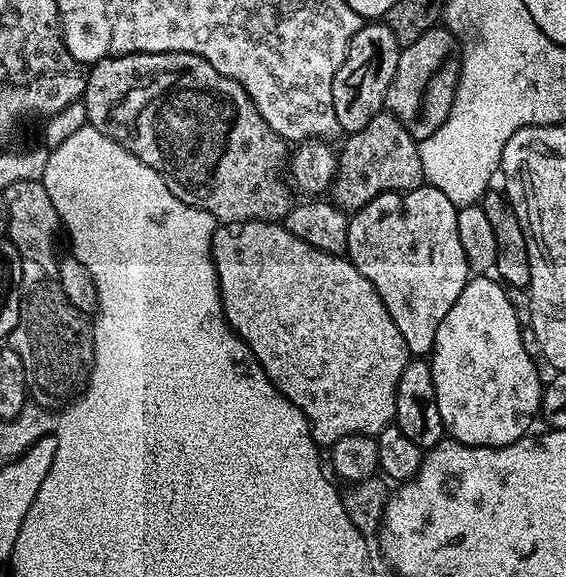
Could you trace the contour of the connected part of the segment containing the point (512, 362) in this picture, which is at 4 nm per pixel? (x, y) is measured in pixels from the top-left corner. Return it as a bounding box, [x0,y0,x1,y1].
[428,274,543,448]

